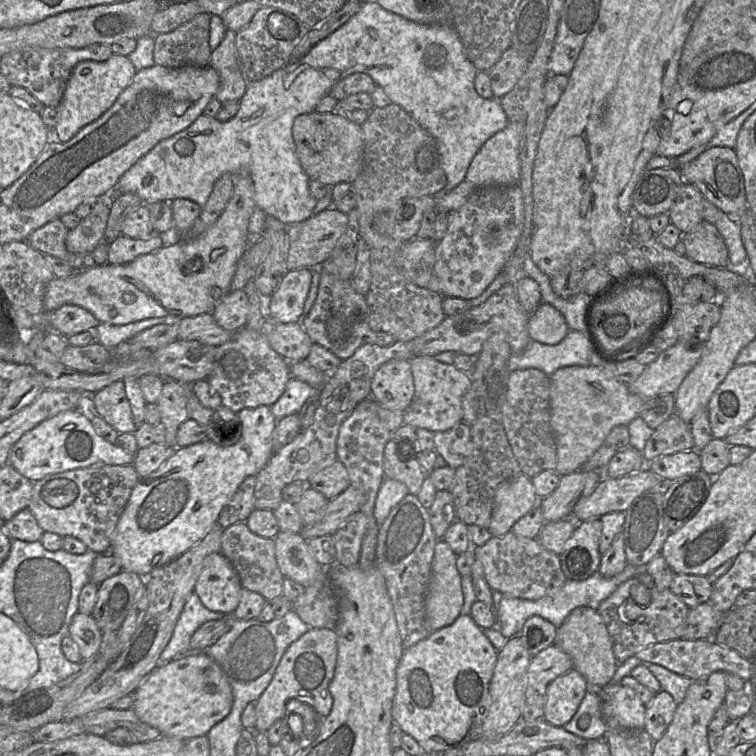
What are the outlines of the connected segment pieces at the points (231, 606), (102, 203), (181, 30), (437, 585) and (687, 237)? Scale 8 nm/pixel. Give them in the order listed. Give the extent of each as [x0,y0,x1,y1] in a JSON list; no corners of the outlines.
[[194,552,242,615],[66,196,111,254],[154,13,211,68],[425,539,464,631],[683,221,729,266]]

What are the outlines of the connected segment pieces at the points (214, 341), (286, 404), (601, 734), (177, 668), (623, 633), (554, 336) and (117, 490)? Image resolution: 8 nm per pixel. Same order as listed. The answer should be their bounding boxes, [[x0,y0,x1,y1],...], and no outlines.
[[178,313,235,347],[270,377,314,421],[563,690,608,740],[133,653,231,740],[597,574,690,666],[528,302,570,345],[28,465,139,553]]

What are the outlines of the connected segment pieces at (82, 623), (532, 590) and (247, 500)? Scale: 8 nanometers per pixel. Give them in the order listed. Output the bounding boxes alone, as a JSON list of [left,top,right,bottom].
[[68,612,102,660],[473,531,566,600],[218,476,256,529]]

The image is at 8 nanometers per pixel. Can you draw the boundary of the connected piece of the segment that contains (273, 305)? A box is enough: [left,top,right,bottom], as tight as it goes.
[267,268,311,323]

